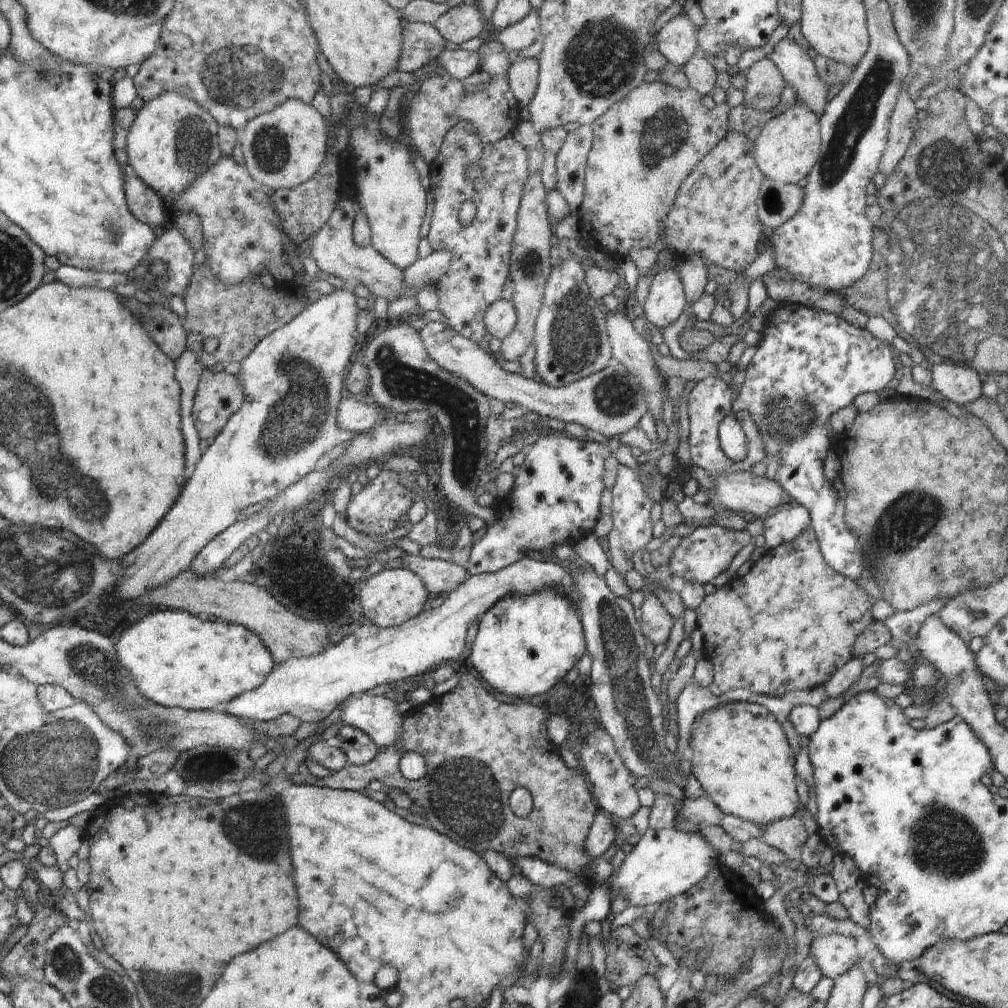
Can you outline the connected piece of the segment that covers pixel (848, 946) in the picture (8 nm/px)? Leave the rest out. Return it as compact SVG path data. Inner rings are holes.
M832 933L811 942L810 955L816 959L823 976L838 978L854 965L863 963L856 949L855 938Z

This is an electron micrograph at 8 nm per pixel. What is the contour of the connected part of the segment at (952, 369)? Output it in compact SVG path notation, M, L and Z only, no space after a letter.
M944 362L933 366L931 377L933 390L960 407L972 404L983 394L982 380L973 368Z

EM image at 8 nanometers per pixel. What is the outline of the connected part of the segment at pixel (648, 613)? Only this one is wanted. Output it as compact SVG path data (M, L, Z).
M646 593L641 605L641 630L654 646L660 650L668 640L674 618L666 611L657 596Z

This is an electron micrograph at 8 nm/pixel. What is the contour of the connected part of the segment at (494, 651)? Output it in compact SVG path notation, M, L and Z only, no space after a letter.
M558 589L528 595L511 593L497 600L479 620L470 664L496 692L532 698L552 690L586 653L585 634L576 606Z

